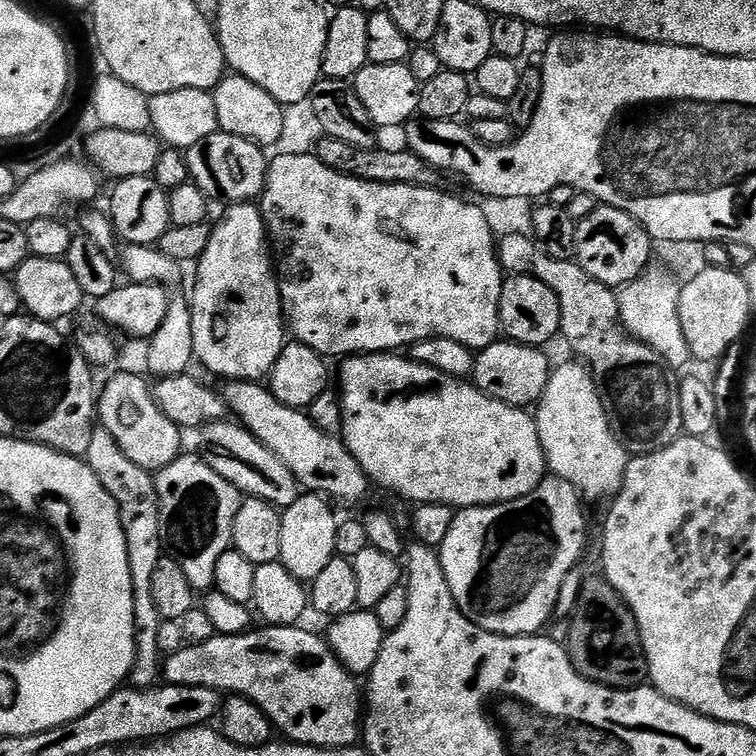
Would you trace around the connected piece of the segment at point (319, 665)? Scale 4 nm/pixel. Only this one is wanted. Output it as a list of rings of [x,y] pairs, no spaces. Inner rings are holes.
[[[256,626],[247,632],[238,634],[237,636],[211,636],[206,642],[195,645],[194,652],[196,657],[192,660],[192,676],[190,683],[194,686],[206,686],[214,688],[221,694],[235,694],[244,696],[248,700],[252,700],[265,713],[271,721],[273,729],[277,733],[281,732],[281,737],[287,738],[294,744],[309,744],[315,748],[351,748],[361,739],[362,736],[362,692],[356,689],[357,677],[349,672],[340,663],[332,653],[332,649],[328,647],[328,643],[323,635],[315,636],[312,632],[307,632],[304,626],[293,626],[290,628],[273,628],[271,626]]]

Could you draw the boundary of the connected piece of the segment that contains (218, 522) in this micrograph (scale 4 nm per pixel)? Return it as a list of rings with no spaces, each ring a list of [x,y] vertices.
[[[182,454],[155,473],[154,479],[160,503],[160,537],[166,555],[182,566],[192,588],[211,589],[218,558],[232,548],[234,514],[238,514],[242,493],[226,482],[222,474],[210,470],[207,462],[196,454]]]

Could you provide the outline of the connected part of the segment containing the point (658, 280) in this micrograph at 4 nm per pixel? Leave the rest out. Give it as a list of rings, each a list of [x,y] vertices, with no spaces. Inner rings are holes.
[[[645,269],[638,279],[617,291],[619,321],[632,339],[640,340],[654,349],[667,361],[670,368],[681,370],[680,368],[687,363],[690,364],[692,360],[689,347],[686,346],[685,335],[682,333],[681,320],[678,318],[681,285],[667,269],[659,269]]]

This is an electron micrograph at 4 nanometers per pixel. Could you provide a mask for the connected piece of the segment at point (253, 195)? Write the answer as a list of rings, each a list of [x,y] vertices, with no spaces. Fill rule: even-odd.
[[[216,131],[202,142],[194,142],[184,152],[184,161],[188,167],[188,179],[202,190],[209,201],[224,200],[225,205],[246,204],[255,201],[264,190],[266,174],[270,163],[264,157],[265,149],[259,144],[250,142],[238,134]]]

